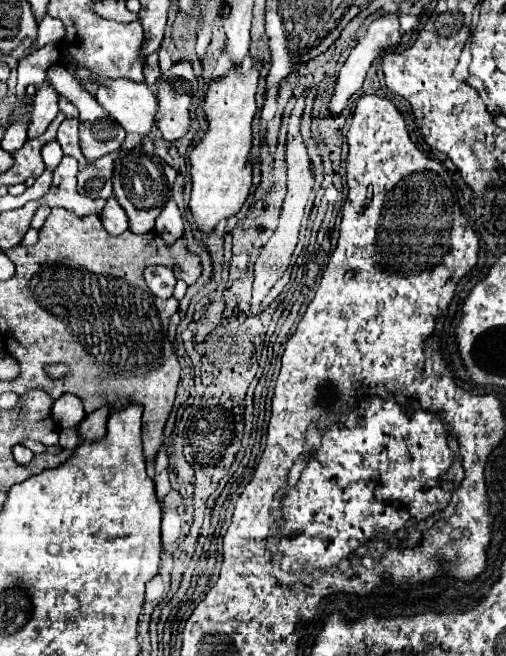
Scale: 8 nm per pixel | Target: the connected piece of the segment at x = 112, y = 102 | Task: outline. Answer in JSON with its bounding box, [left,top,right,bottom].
[97,79,157,137]

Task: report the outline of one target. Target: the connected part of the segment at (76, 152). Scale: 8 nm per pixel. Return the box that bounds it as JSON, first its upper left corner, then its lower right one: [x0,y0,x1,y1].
[57,119,87,165]

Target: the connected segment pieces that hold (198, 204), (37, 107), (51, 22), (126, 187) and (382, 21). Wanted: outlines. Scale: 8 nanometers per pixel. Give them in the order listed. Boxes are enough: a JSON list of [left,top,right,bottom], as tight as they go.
[[191,65,259,233],[27,81,59,139],[27,15,65,55],[113,145,175,233],[329,13,401,113]]

